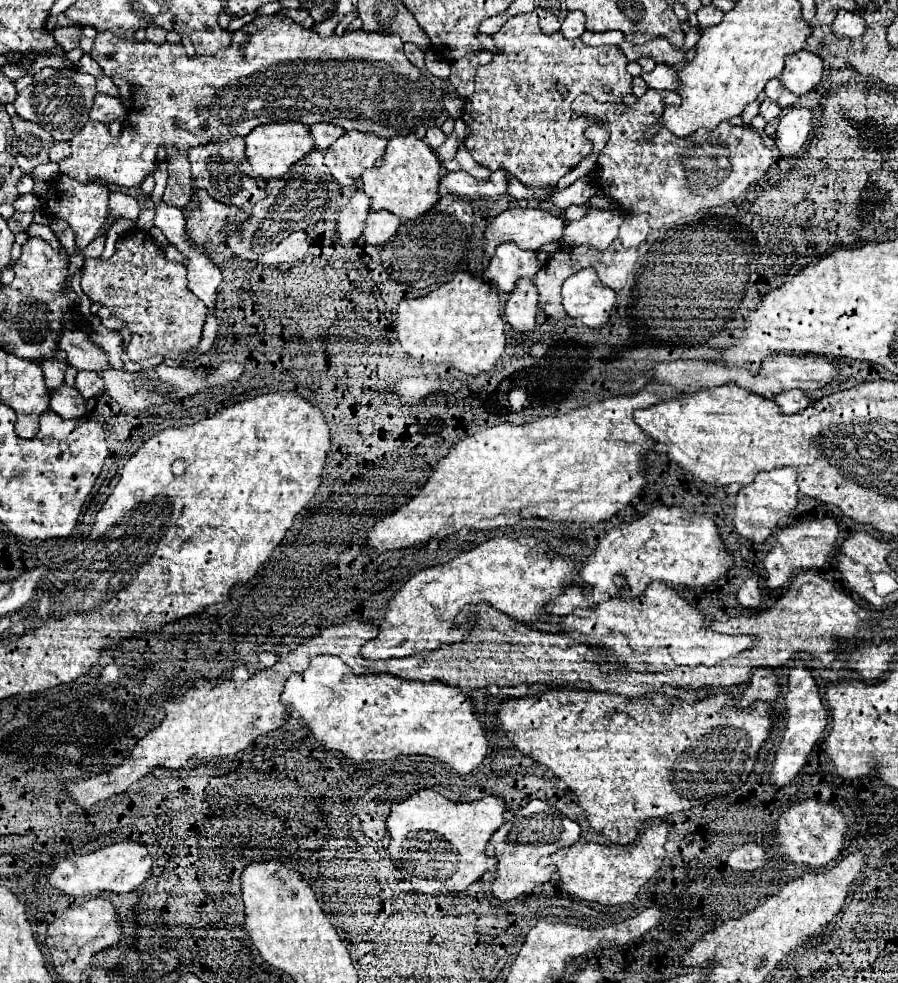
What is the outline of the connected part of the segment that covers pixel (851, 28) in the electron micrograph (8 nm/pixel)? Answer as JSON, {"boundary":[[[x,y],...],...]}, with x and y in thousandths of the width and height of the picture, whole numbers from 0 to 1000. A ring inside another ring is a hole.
{"boundary":[[[933,10],[929,24],[927,24],[927,33],[933,39],[958,39],[964,33],[964,22],[958,14],[953,12],[944,12],[944,10]]]}

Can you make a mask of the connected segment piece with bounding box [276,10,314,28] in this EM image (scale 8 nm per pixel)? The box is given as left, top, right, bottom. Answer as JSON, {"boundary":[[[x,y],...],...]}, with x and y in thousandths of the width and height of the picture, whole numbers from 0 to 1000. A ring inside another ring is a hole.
{"boundary":[[[312,10],[307,16],[325,18],[330,24],[336,24],[339,28],[347,28],[347,26],[350,26],[350,20],[343,16],[341,10]]]}

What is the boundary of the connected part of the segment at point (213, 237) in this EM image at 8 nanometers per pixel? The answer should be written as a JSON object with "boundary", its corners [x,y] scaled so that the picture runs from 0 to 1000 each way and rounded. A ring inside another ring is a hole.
{"boundary":[[[218,193],[209,208],[203,212],[207,224],[207,240],[216,252],[225,252],[229,258],[254,252],[252,242],[265,238],[274,226],[256,226],[254,220],[267,216],[256,208],[241,205],[229,193]]]}

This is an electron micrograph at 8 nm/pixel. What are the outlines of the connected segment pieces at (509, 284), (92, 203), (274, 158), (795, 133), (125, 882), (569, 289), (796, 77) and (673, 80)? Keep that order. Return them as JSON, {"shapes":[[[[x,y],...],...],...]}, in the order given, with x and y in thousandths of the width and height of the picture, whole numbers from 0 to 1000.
{"shapes":[[[[557,248],[543,273],[537,277],[537,283],[555,291],[559,297],[568,297],[575,291],[575,285],[581,281],[597,281],[601,269],[592,254],[579,254],[575,248]]],[[[65,177],[60,183],[56,183],[53,191],[49,193],[47,210],[58,218],[58,222],[73,224],[85,238],[85,250],[94,252],[109,240],[116,240],[116,232],[122,220],[120,189],[114,185],[87,185],[73,177]]],[[[316,124],[316,126],[294,126],[283,130],[274,140],[274,163],[278,167],[278,179],[292,181],[292,183],[307,183],[314,181],[321,171],[332,165],[339,157],[350,153],[350,142],[345,140],[341,126],[330,124]]],[[[882,110],[878,116],[873,116],[864,130],[864,149],[869,151],[871,159],[884,159],[898,144],[902,132],[904,132],[904,112],[902,110]]],[[[134,857],[94,869],[85,875],[73,873],[65,877],[60,887],[53,891],[53,897],[76,911],[102,911],[114,905],[147,907],[154,901],[158,901],[167,893],[167,889],[169,889],[169,873],[165,869],[165,863],[156,857]]],[[[659,273],[637,279],[626,289],[626,309],[635,323],[644,323],[650,332],[668,334],[677,328],[686,297],[670,291]]],[[[891,51],[875,59],[875,67],[869,81],[873,90],[891,98],[904,92],[913,83],[915,71],[918,71],[918,65],[906,53]]],[[[731,65],[731,69],[724,75],[715,75],[719,85],[724,90],[739,90],[739,92],[755,92],[755,73],[748,67]]]]}

